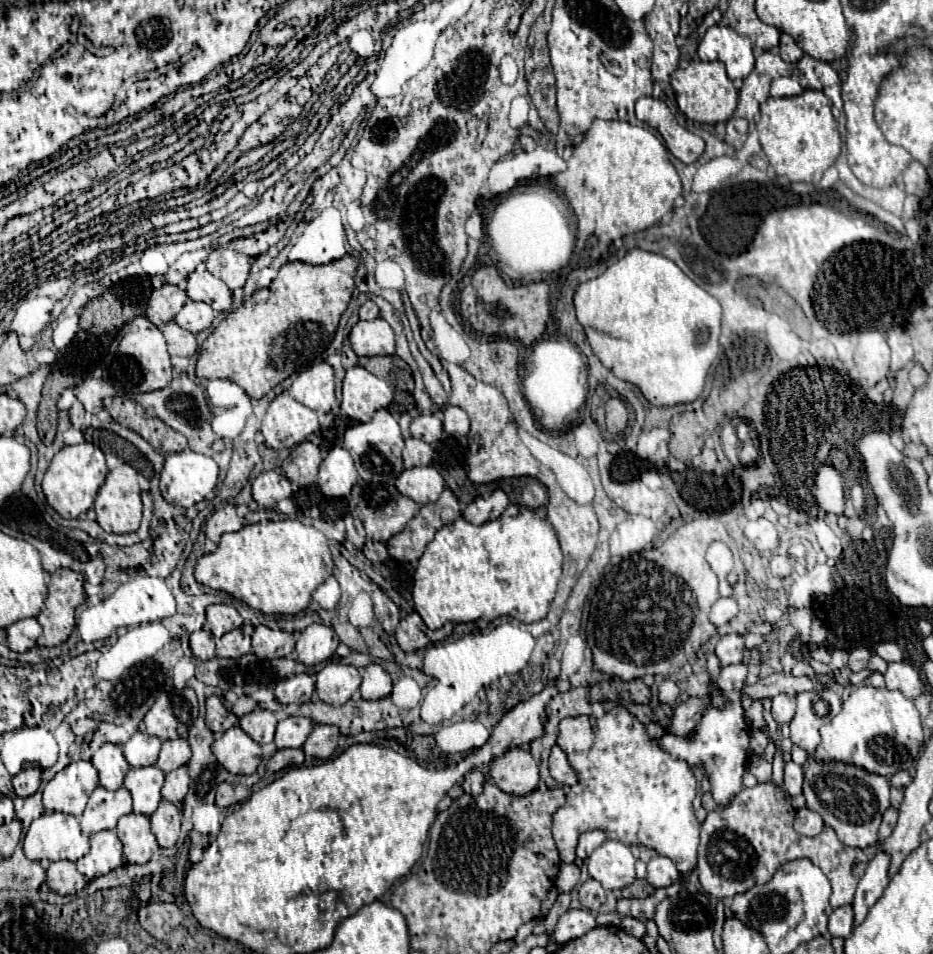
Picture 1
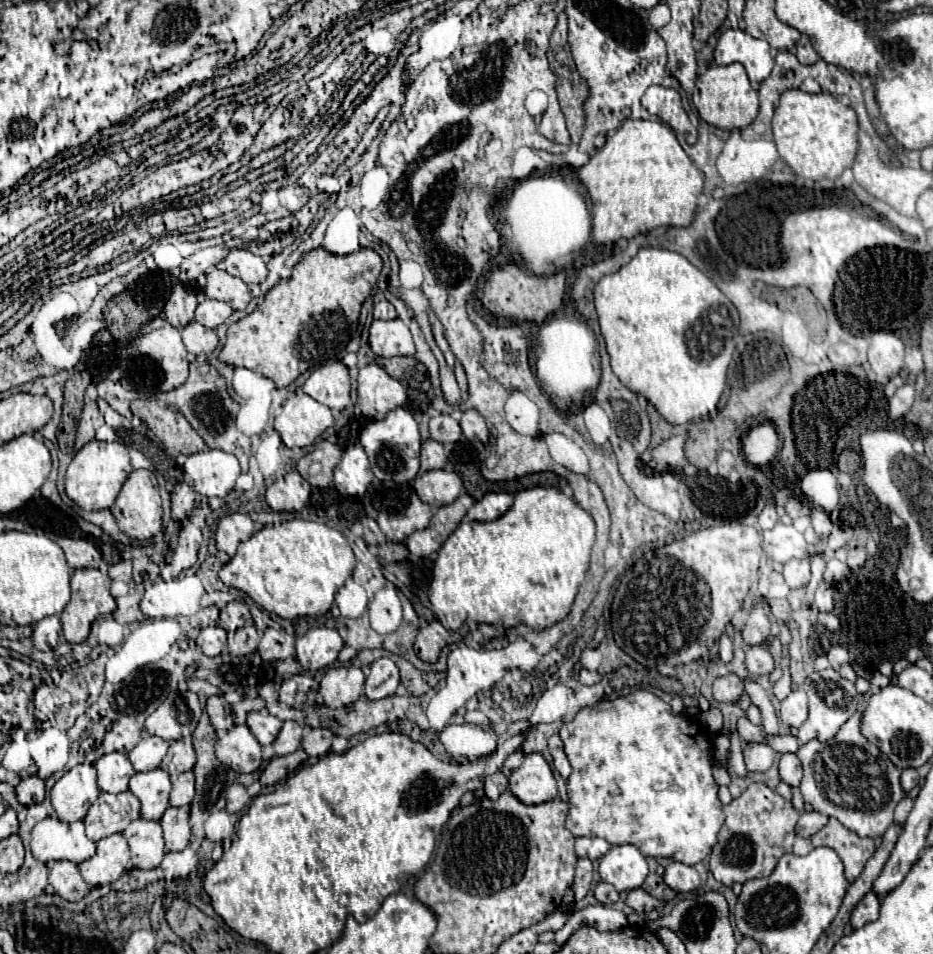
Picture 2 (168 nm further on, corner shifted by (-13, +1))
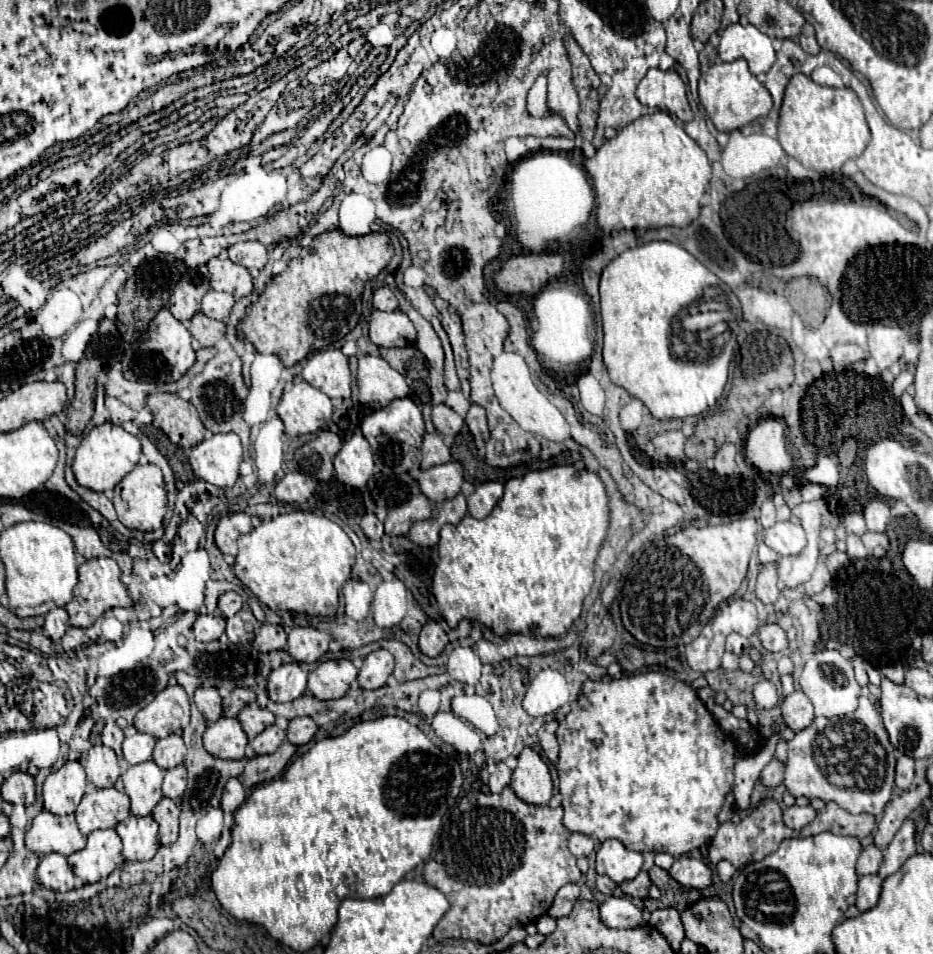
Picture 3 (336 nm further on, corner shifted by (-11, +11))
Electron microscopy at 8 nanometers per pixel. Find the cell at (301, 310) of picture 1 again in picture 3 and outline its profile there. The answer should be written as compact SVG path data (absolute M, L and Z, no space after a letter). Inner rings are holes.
M326 231L316 235L312 245L302 249L300 257L292 259L280 275L276 275L264 293L248 307L248 313L238 321L238 337L250 341L258 353L272 353L280 357L284 367L292 367L318 349L326 349L352 331L360 319L360 297L368 279L376 277L390 261L394 249L384 233L368 233L362 237L348 237L340 231Z

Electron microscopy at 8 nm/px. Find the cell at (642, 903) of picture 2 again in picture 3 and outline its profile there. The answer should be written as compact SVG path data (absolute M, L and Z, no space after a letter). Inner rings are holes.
M640 871L634 879L630 881L624 881L620 885L620 889L624 891L624 895L628 897L638 897L638 899L646 899L648 897L648 887L650 887L650 879L648 879L648 873L646 871Z

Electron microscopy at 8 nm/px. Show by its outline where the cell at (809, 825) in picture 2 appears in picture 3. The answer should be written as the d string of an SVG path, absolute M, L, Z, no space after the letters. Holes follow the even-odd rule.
M806 805L806 807L786 807L784 809L784 823L790 827L790 829L802 829L806 827L808 823L812 823L816 817L816 811L812 805Z

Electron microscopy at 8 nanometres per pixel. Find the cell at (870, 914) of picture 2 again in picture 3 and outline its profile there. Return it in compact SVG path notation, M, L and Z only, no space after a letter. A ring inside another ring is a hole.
M868 875L858 881L858 897L856 897L856 907L858 911L868 911L878 903L882 891L882 879L878 875Z

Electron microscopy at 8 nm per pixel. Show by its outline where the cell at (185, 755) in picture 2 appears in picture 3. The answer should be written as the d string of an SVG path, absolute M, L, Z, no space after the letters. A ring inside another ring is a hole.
M170 733L168 737L156 741L152 761L162 769L174 769L176 765L184 763L184 757L186 757L186 745L180 735Z

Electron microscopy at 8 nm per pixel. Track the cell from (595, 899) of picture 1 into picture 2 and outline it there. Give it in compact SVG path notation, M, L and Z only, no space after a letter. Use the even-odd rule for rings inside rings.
M604 881L598 883L598 887L594 889L594 895L604 905L614 905L618 901L618 891L610 883L604 883Z

